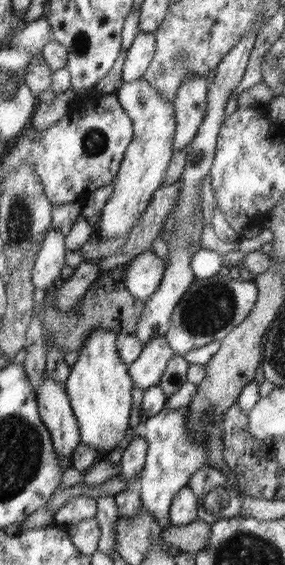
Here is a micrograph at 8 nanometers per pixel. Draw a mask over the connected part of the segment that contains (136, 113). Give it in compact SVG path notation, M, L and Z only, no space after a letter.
M144 79L122 82L115 93L122 110L133 123L133 138L123 155L115 175L114 192L104 205L100 219L100 234L104 239L124 238L149 206L153 193L163 184L166 170L175 152L176 118L170 101Z

